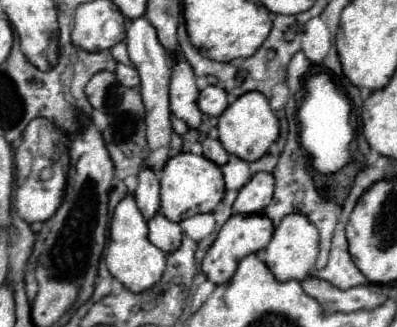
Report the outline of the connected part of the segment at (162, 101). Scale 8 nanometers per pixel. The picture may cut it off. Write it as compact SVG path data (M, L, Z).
M145 17L131 19L127 27L127 53L131 57L131 63L139 71L141 77L141 95L147 111L147 143L149 143L149 157L147 165L151 169L161 169L165 161L169 159L169 135L171 135L171 109L169 109L169 77L171 77L171 63L165 47L161 45L157 31Z

